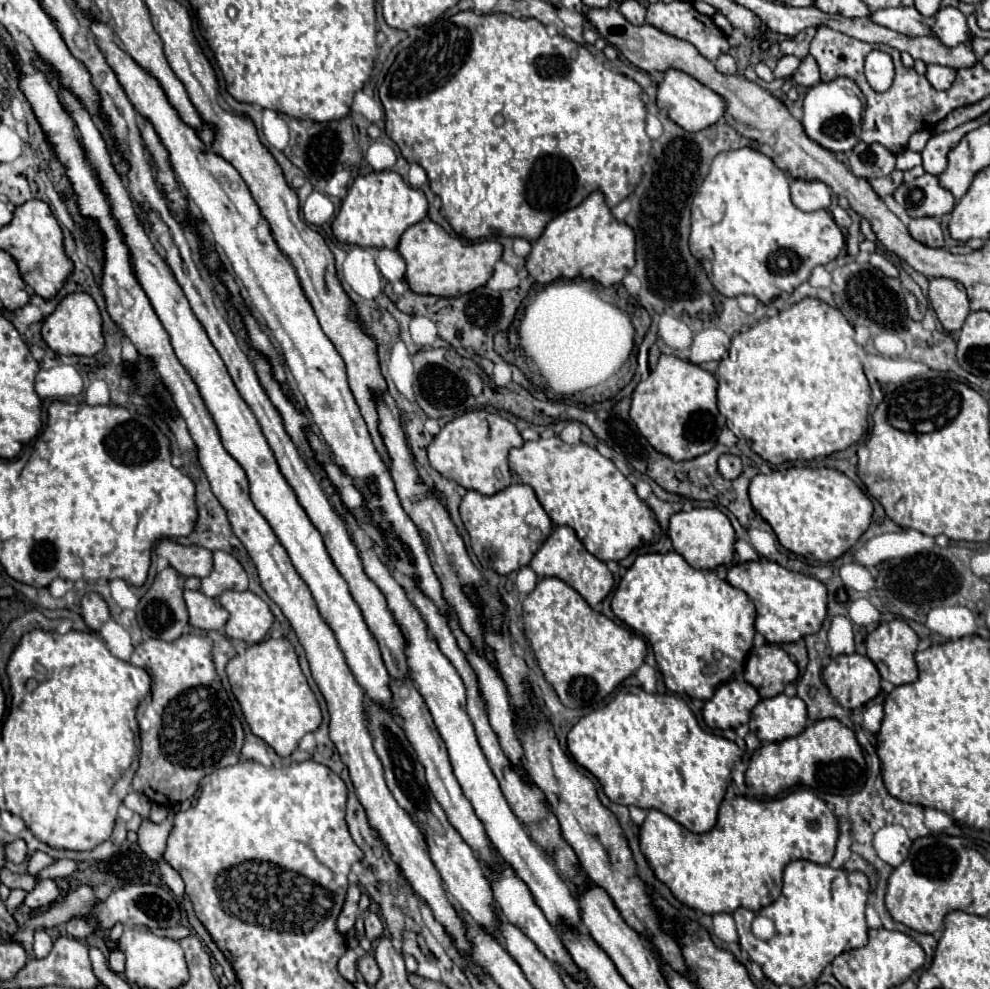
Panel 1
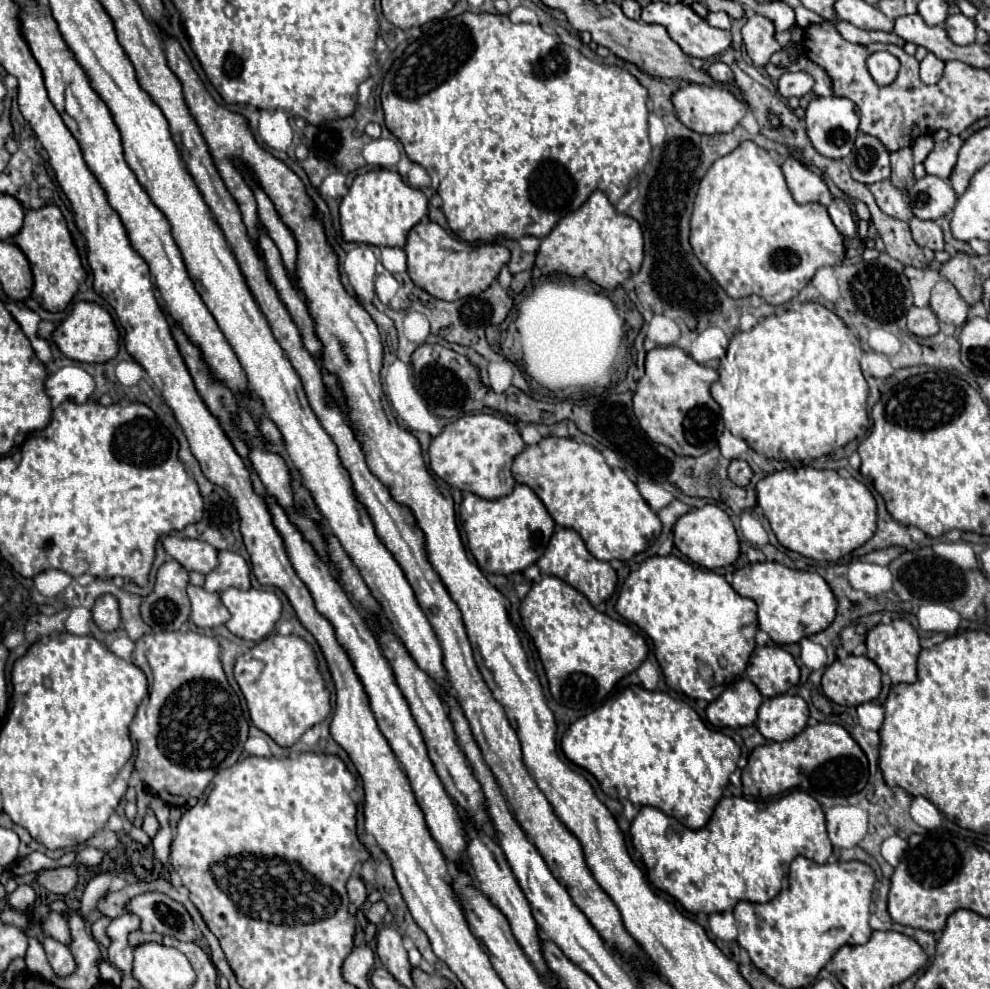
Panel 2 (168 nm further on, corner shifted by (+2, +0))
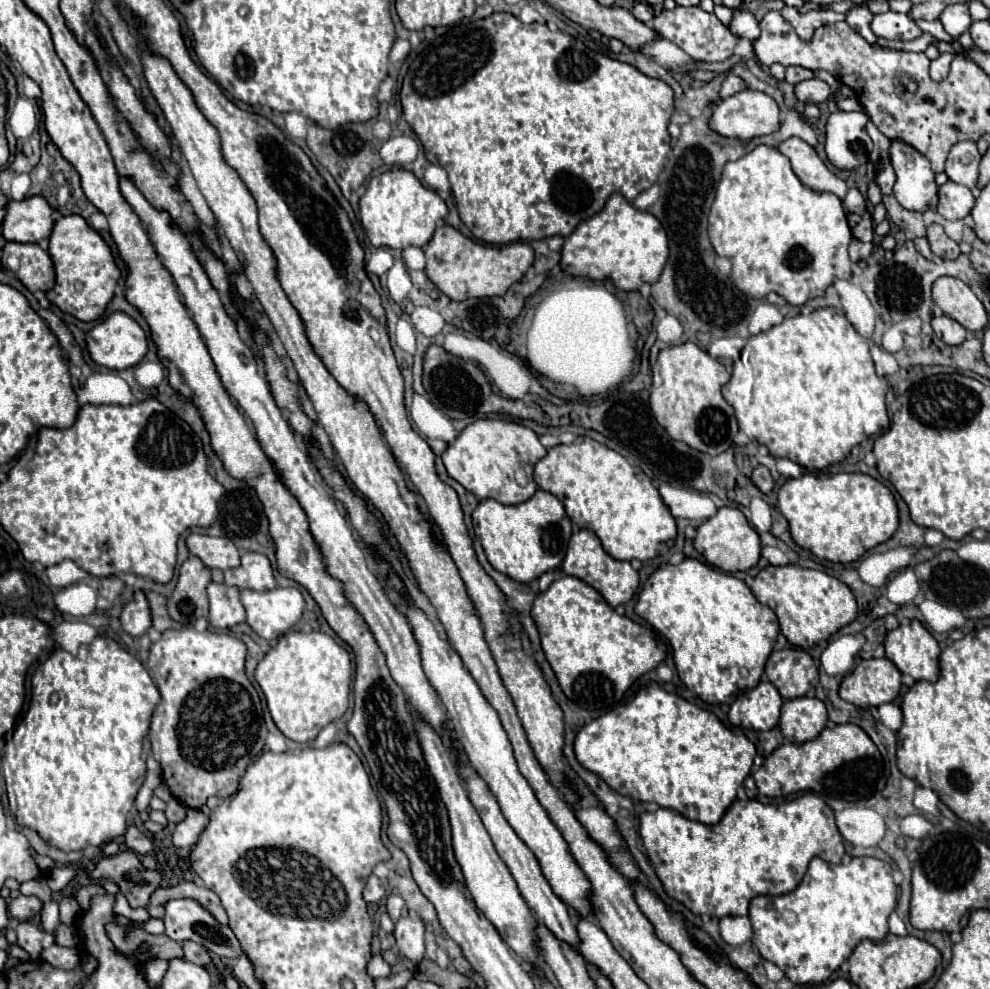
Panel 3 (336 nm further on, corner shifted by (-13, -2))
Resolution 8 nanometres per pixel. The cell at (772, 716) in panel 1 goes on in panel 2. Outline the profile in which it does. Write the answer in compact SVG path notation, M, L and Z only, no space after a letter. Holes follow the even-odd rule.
M776 695L764 699L758 709L758 731L770 741L796 737L808 723L808 705L800 695Z

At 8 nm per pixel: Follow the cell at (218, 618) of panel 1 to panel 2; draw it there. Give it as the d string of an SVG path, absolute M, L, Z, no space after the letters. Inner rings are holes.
M188 585L188 597L192 603L192 613L190 619L202 627L202 629L212 629L218 625L224 625L230 619L228 609L220 601L218 593L208 593L204 587Z

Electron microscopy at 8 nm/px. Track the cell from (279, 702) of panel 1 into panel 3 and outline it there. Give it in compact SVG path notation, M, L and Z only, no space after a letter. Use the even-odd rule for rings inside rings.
M289 631L259 661L255 681L267 699L267 707L277 729L291 741L309 743L325 725L343 717L349 707L349 653L325 633Z

